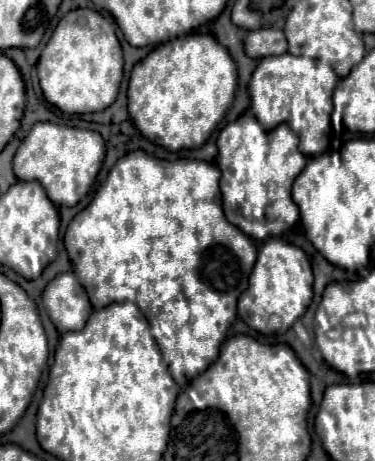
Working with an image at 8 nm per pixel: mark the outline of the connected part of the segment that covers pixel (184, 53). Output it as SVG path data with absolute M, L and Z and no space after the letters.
M189 34L181 36L177 40L169 40L149 52L141 62L135 64L129 80L129 114L139 128L139 132L155 142L157 146L163 146L171 152L183 150L183 148L199 148L207 142L215 126L223 120L225 112L229 110L233 96L237 88L237 68L227 52L225 46L221 46L213 36L209 34Z

